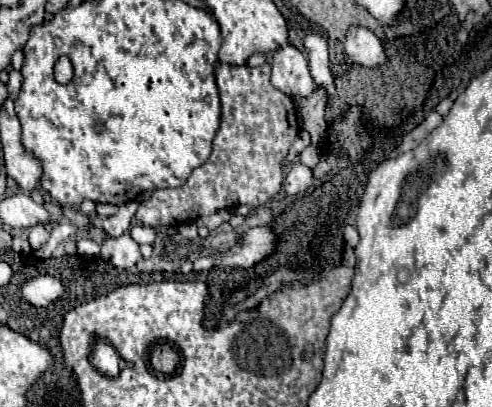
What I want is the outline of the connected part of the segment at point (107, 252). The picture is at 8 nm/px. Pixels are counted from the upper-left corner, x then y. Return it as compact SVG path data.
M123 233L119 237L107 237L101 243L101 257L113 263L117 269L125 269L133 267L141 259L141 251L133 237L129 233Z

